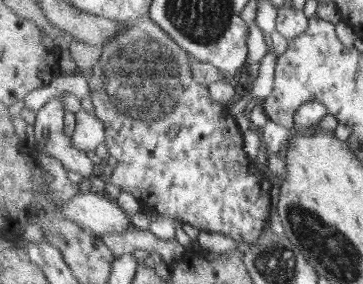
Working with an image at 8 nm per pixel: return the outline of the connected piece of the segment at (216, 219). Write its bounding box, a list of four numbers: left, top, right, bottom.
[90,20,272,244]

